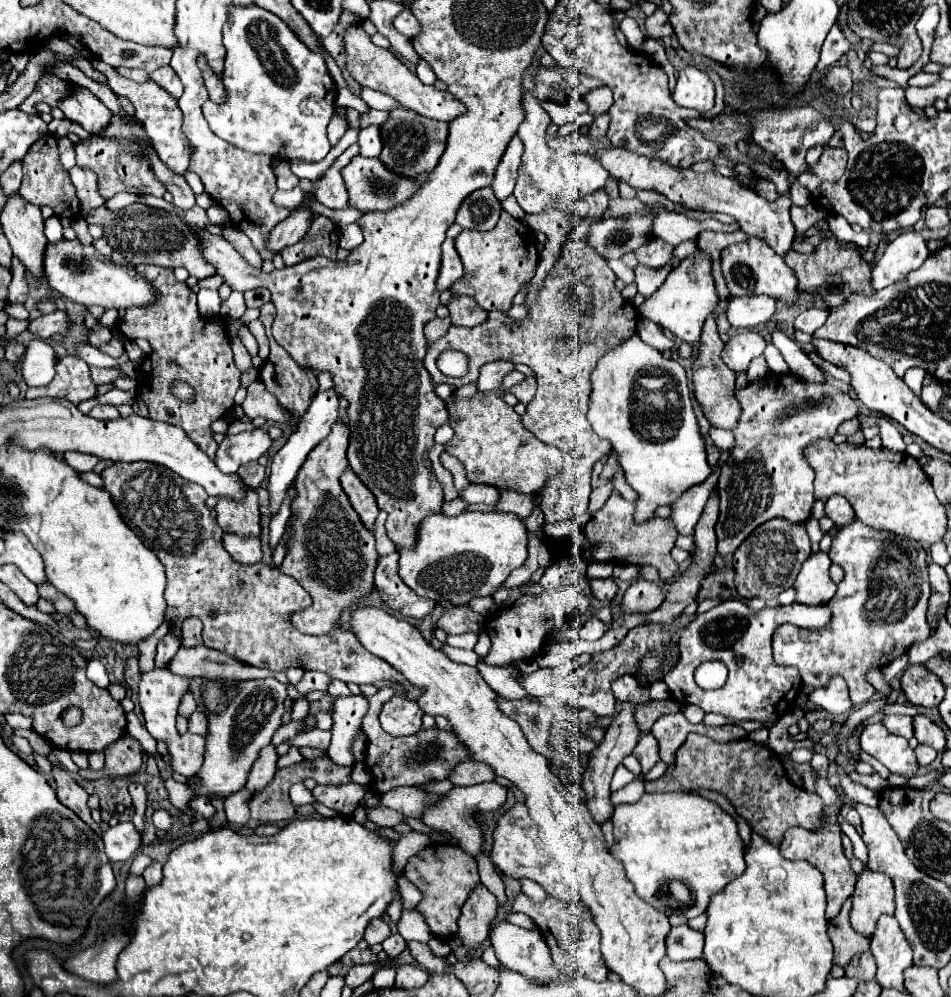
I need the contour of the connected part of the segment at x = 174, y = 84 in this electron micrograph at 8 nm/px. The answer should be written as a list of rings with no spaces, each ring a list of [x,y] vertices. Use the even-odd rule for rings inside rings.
[[[170,66],[158,68],[156,72],[150,74],[150,78],[152,78],[156,84],[160,84],[164,90],[172,92],[172,96],[176,96],[176,98],[182,96],[182,82],[180,82],[180,78],[176,76],[176,72],[174,72]]]

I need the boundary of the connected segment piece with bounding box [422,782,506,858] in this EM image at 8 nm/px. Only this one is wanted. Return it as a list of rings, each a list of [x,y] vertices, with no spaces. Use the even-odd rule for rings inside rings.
[[[482,782],[482,784],[474,784],[474,786],[460,786],[450,790],[440,802],[436,802],[434,806],[430,806],[422,820],[424,824],[428,824],[434,830],[442,830],[448,832],[450,836],[454,836],[460,844],[460,848],[470,854],[472,858],[476,858],[482,852],[482,844],[484,844],[484,836],[482,836],[482,828],[478,824],[474,824],[472,820],[472,812],[476,810],[490,810],[496,812],[504,806],[506,802],[506,788],[502,788],[496,782]]]

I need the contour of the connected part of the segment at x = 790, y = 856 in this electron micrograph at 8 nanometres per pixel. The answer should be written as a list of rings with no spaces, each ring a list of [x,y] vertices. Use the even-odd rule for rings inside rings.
[[[838,788],[838,802],[836,807],[824,806],[824,812],[826,814],[826,822],[820,830],[806,830],[806,828],[800,828],[800,826],[794,826],[790,828],[786,834],[784,834],[784,840],[780,844],[780,854],[786,858],[786,860],[808,860],[814,868],[818,868],[824,876],[824,890],[826,890],[826,896],[828,896],[828,908],[826,908],[826,918],[832,920],[838,916],[842,904],[846,902],[846,898],[852,896],[854,892],[854,884],[852,884],[852,876],[856,876],[850,868],[850,862],[848,858],[844,856],[842,852],[842,842],[840,842],[840,836],[842,836],[842,830],[840,830],[840,824],[838,824],[838,818],[836,811],[842,809],[846,802],[842,790]]]

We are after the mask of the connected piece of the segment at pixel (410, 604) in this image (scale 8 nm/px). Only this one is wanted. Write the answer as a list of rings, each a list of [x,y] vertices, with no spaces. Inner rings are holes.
[[[392,552],[388,556],[382,556],[378,560],[376,572],[374,572],[374,586],[380,592],[386,606],[402,616],[410,618],[424,618],[432,612],[436,602],[428,598],[416,596],[398,576],[398,552]]]

